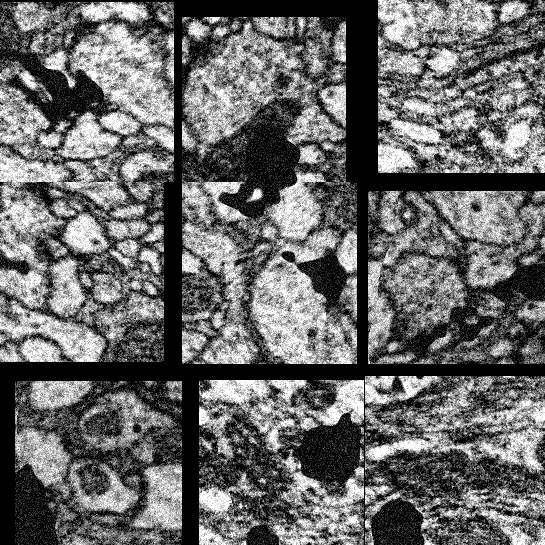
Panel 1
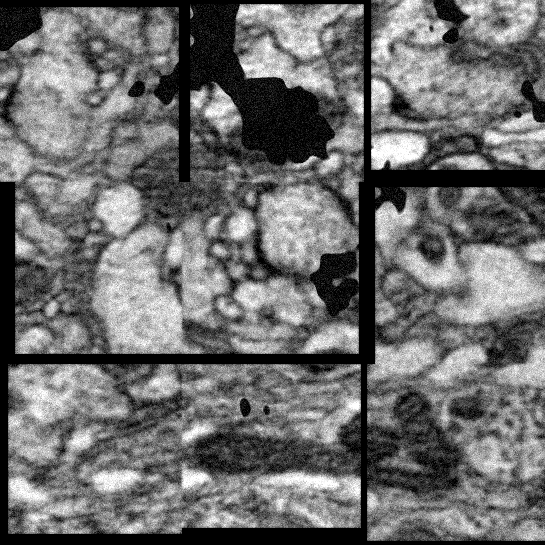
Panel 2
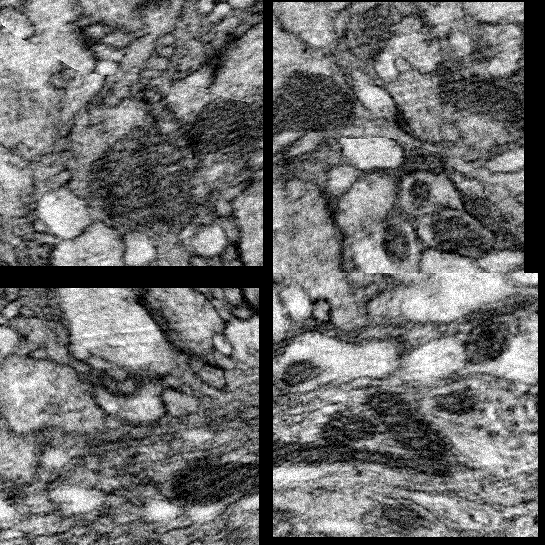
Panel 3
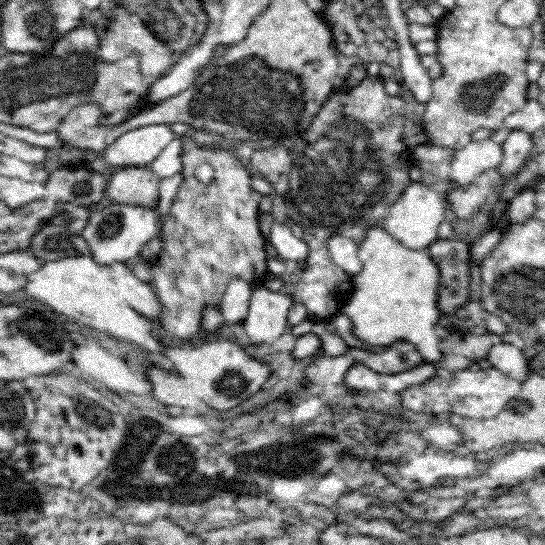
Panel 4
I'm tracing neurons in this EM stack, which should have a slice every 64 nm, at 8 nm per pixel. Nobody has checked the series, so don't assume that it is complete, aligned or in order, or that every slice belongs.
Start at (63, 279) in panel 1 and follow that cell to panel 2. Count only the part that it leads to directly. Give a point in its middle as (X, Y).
(119, 99)

